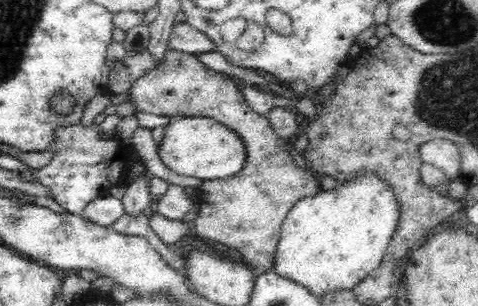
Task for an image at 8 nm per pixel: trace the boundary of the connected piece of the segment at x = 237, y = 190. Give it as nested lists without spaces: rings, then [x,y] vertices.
[[[170,49],[160,65],[152,72],[148,72],[134,82],[124,95],[126,101],[134,107],[134,114],[156,114],[156,116],[167,116],[172,119],[188,116],[207,116],[216,119],[230,130],[239,135],[243,142],[246,162],[240,172],[226,179],[214,179],[203,181],[197,189],[200,210],[195,219],[194,232],[199,236],[199,242],[209,239],[220,242],[229,248],[236,248],[253,271],[263,271],[273,268],[273,254],[275,244],[279,239],[279,228],[286,218],[289,210],[296,202],[310,198],[321,190],[320,183],[312,175],[311,170],[302,170],[296,164],[292,153],[280,143],[280,137],[272,129],[266,115],[253,111],[247,105],[236,83],[225,74],[214,72],[206,68],[194,55],[182,51]]]

